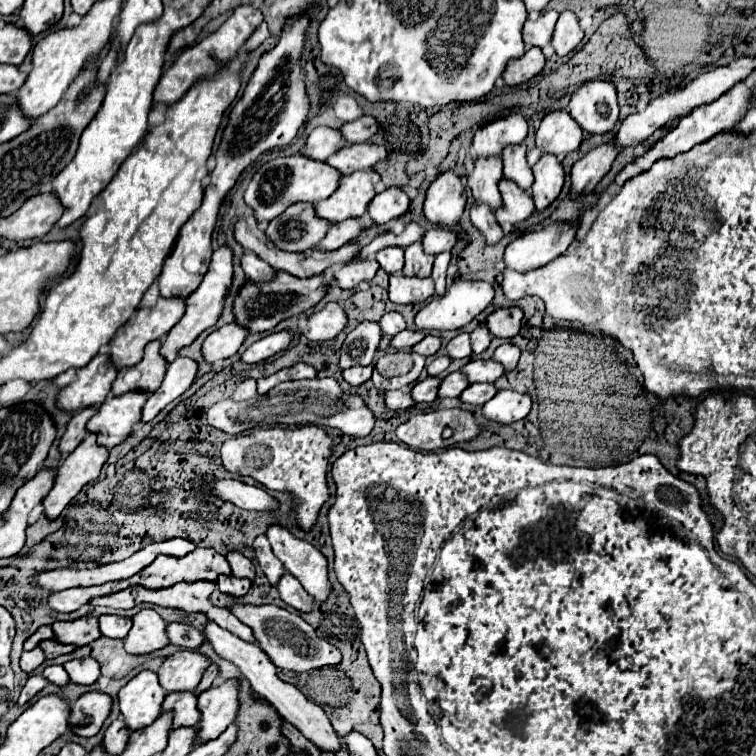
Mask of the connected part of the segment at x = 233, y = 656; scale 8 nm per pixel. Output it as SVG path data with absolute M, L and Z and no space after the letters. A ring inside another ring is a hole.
M208 621L208 627L204 631L206 639L212 643L214 651L222 657L222 659L228 659L232 661L240 671L242 675L250 681L252 689L262 695L264 699L268 699L268 703L272 703L272 707L276 707L276 711L280 711L280 717L286 719L288 723L292 723L294 727L298 727L302 731L302 735L306 739L310 739L312 743L316 743L320 749L326 749L326 751L338 751L340 749L340 737L334 733L326 713L322 711L322 707L318 707L316 703L308 701L294 685L290 683L284 683L276 677L276 667L272 665L272 661L268 659L268 655L264 655L264 651L260 651L260 647L256 647L256 643L246 643L242 639L238 639L236 635L228 633L226 629L218 627L216 623Z

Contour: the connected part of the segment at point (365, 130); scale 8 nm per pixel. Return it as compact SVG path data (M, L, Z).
M360 117L356 121L350 121L350 123L344 123L340 127L340 133L344 137L344 141L348 145L354 145L354 143L366 143L374 133L378 131L378 121L374 117Z

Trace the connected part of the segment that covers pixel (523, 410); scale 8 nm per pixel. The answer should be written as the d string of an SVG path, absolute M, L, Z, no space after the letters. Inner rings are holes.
M512 389L506 391L498 391L496 397L492 397L492 401L488 401L482 411L484 417L490 421L498 421L498 423L514 423L518 419L500 419L500 417L526 417L532 409L532 399L528 393L518 393Z

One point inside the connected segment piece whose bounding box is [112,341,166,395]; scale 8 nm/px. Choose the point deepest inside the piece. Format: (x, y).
(146, 376)

